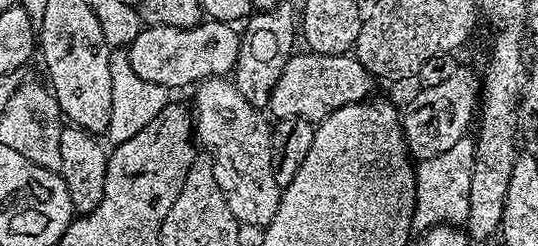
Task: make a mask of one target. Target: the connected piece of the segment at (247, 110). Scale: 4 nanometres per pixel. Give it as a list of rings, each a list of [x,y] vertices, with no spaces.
[[[210,77],[209,80],[200,82],[196,86],[197,92],[197,109],[195,105],[195,133],[205,145],[213,145],[213,153],[211,152],[211,160],[213,162],[213,170],[217,176],[219,187],[224,191],[227,203],[231,207],[231,211],[237,216],[237,220],[241,222],[242,226],[249,227],[249,225],[261,225],[260,227],[268,227],[273,222],[275,215],[281,206],[281,195],[283,192],[282,186],[277,184],[277,165],[275,164],[275,145],[273,149],[273,129],[269,126],[270,118],[266,116],[262,110],[256,109],[251,103],[247,103],[247,99],[243,99],[243,95],[237,89],[236,84],[232,80],[225,77]]]

